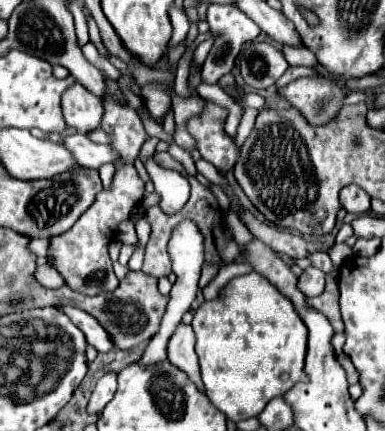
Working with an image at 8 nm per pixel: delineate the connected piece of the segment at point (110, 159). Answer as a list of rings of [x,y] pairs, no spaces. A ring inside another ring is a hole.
[[[75,133],[69,137],[71,139],[71,145],[67,143],[67,137],[63,139],[63,145],[73,153],[73,157],[77,159],[77,163],[81,167],[87,167],[87,169],[99,169],[101,165],[105,163],[117,163],[119,161],[119,155],[113,147],[109,145],[99,145],[99,143],[93,143],[87,135],[83,133]]]

